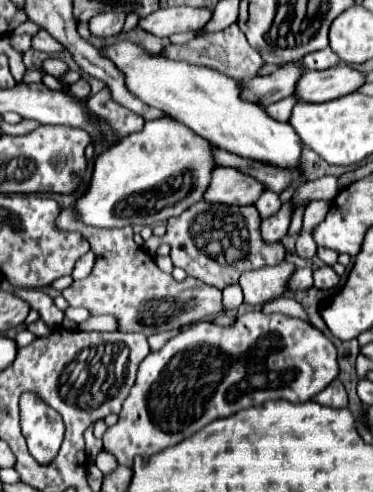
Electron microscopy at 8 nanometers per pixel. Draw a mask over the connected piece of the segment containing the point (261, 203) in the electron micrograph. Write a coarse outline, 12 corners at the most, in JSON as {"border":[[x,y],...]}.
{"border":[[269,189],[261,193],[255,203],[261,217],[269,217],[279,209],[277,193]]}

